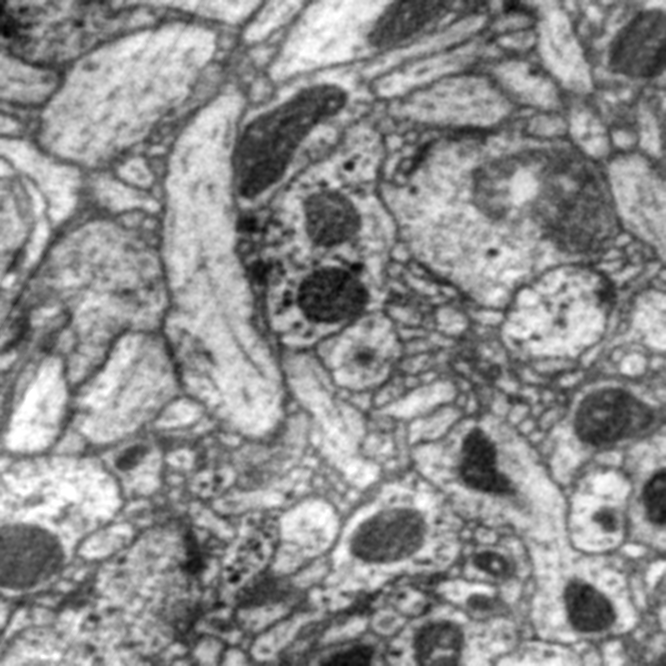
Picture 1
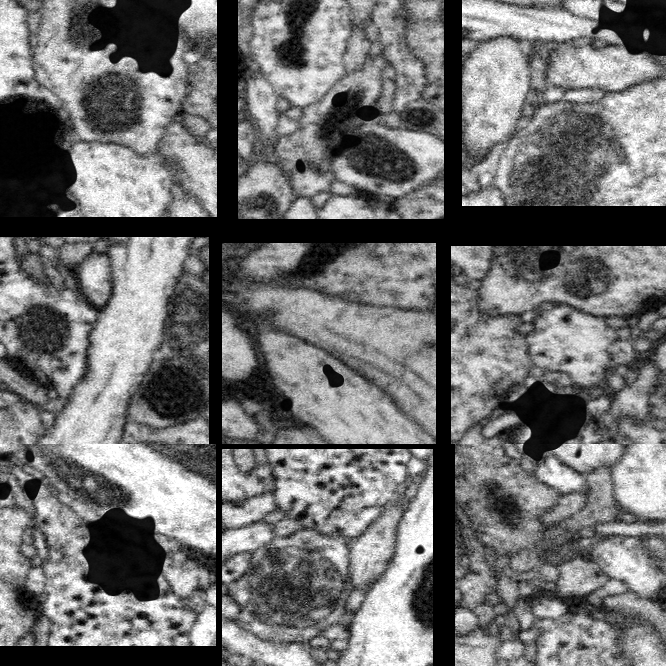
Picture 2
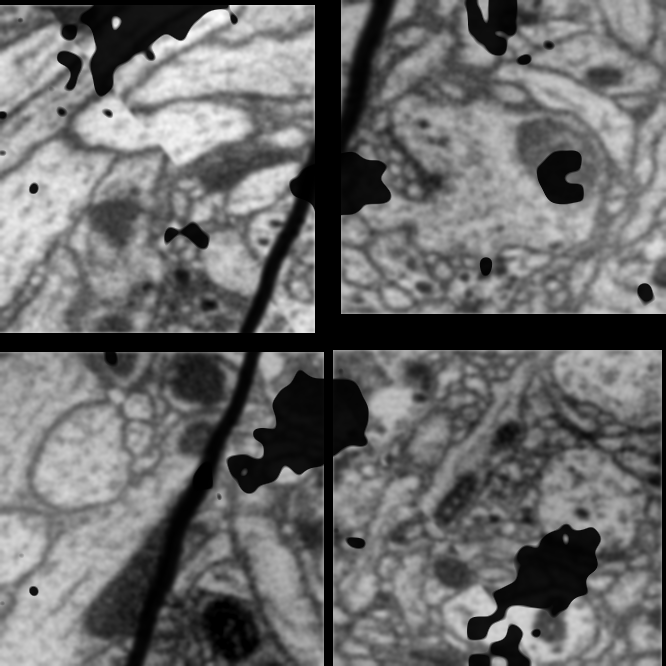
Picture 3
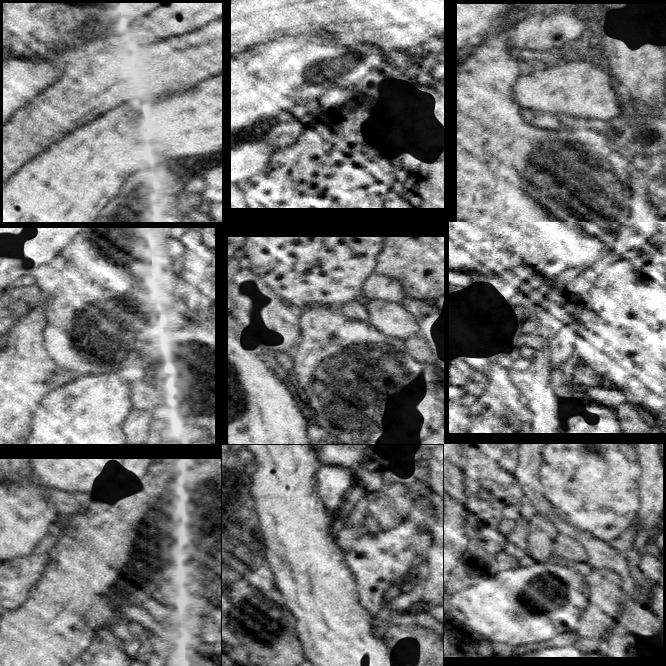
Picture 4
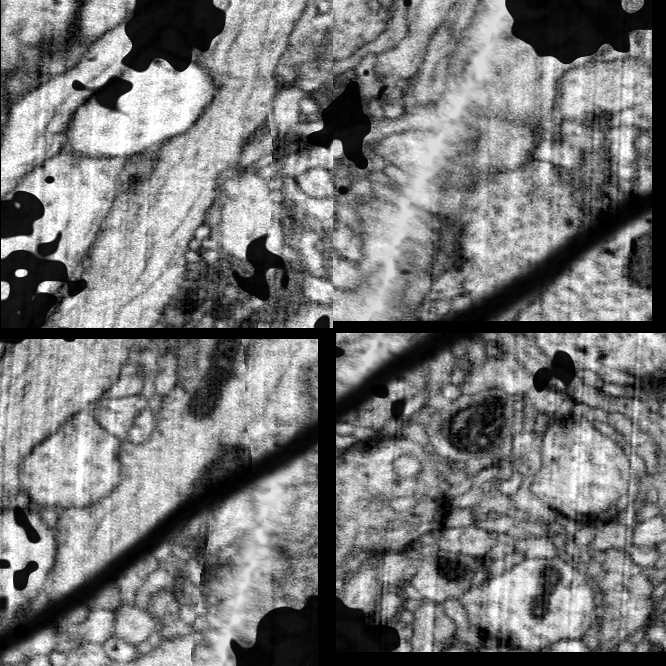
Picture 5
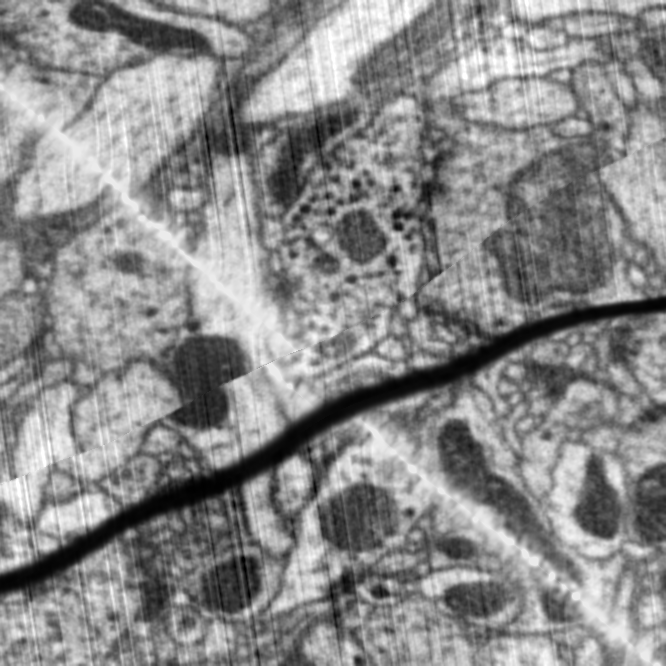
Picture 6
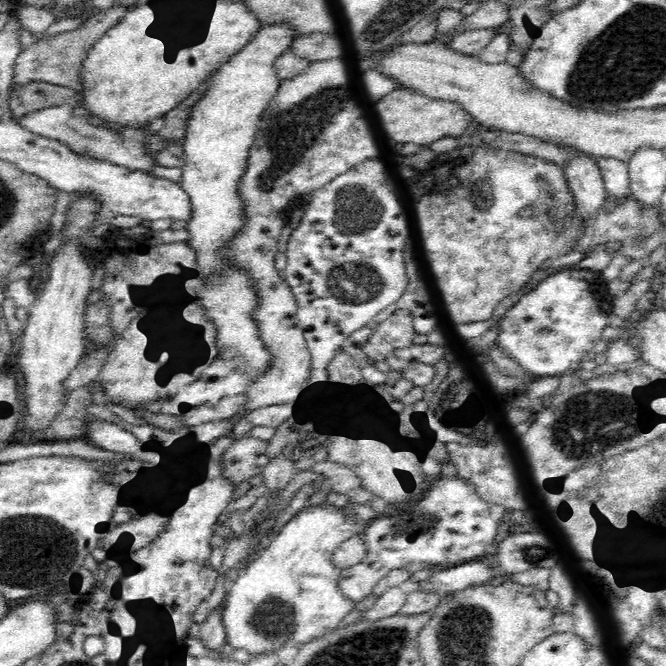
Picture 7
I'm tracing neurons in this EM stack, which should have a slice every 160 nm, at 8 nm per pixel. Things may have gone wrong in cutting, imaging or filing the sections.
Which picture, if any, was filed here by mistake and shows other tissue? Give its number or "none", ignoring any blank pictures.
none

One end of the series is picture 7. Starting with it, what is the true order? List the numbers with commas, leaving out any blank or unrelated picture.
7, 1, 6, 2, 4, 3, 5

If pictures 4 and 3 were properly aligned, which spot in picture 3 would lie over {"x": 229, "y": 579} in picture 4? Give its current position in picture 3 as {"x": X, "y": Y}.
{"x": 187, "y": 568}

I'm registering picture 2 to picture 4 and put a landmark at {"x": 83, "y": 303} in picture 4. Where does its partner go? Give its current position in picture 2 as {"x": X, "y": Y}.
{"x": 124, "y": 80}

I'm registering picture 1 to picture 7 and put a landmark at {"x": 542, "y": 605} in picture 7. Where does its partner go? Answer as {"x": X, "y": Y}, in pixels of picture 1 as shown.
{"x": 511, "y": 619}

